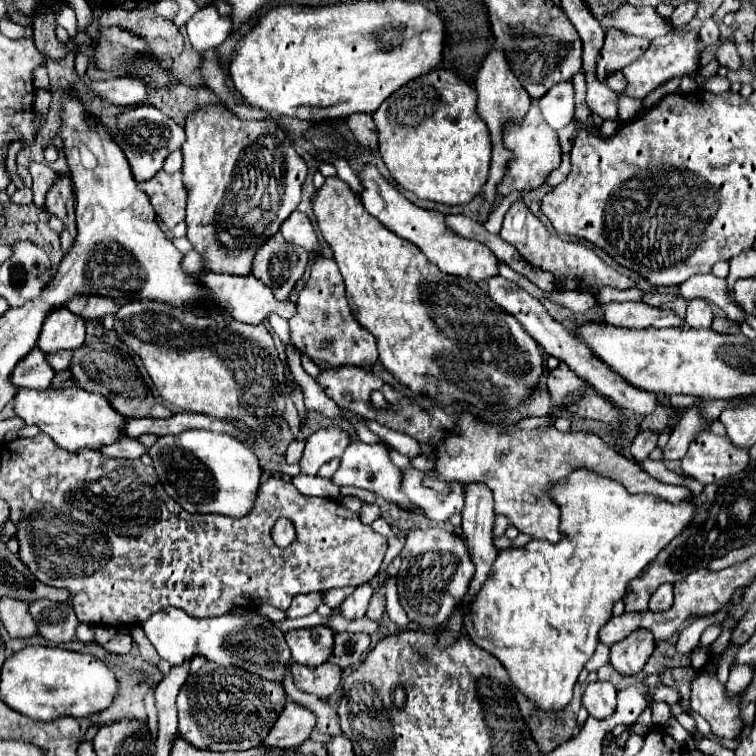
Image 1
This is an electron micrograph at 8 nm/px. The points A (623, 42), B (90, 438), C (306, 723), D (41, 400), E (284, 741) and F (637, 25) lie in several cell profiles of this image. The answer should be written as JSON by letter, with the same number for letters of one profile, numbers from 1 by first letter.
{"A":1,"B":2,"C":3,"D":2,"E":3,"F":4}

